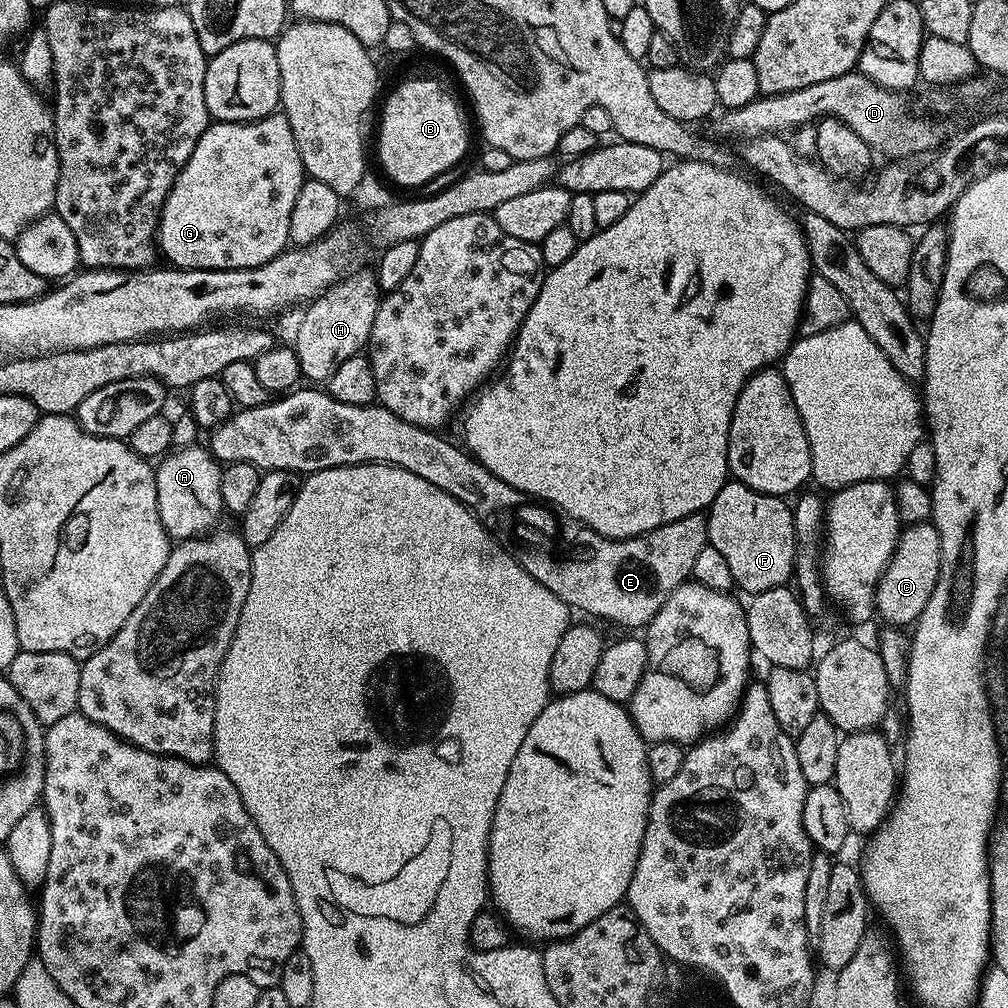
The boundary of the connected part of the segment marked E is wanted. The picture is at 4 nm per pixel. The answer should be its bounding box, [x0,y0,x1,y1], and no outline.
[210,386,709,629]

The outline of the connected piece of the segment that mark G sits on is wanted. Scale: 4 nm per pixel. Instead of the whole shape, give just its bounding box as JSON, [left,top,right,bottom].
[159,114,305,272]

